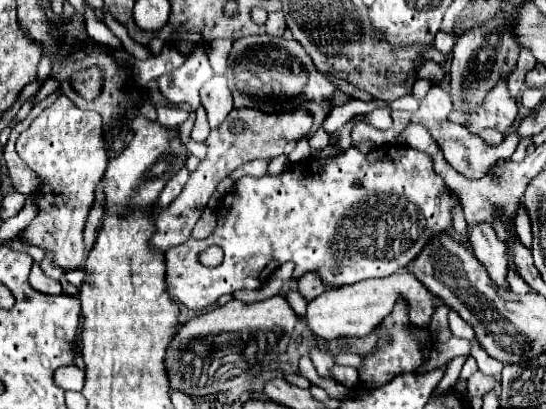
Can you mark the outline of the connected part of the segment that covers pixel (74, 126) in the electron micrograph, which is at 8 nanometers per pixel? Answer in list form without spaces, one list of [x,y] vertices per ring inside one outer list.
[[[59,95],[57,101],[19,135],[17,153],[39,177],[39,187],[35,191],[39,213],[25,227],[19,241],[51,253],[53,265],[63,271],[81,269],[81,263],[85,261],[83,229],[93,205],[95,185],[107,169],[107,143],[103,139],[101,115],[83,111],[69,97]]]

